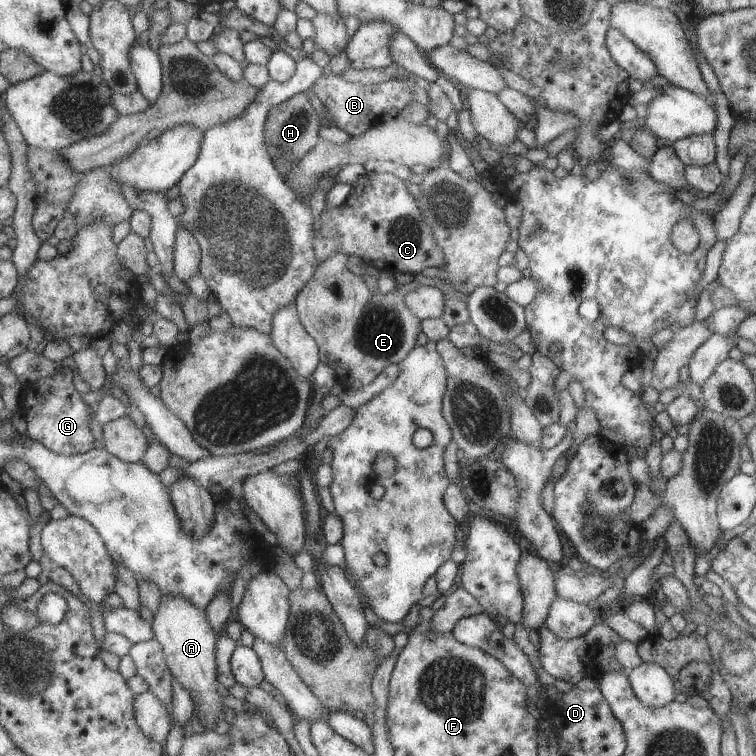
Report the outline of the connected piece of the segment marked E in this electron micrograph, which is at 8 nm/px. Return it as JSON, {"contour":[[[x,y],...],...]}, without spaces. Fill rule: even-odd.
{"contour":[[[337,252],[333,258],[319,265],[315,276],[307,282],[307,286],[299,293],[296,304],[303,326],[317,340],[320,348],[320,361],[335,370],[336,380],[346,390],[361,388],[371,384],[389,364],[401,362],[410,350],[415,348],[415,338],[421,330],[421,321],[406,306],[398,285],[391,292],[383,294],[374,292],[367,286],[363,276],[353,274],[347,266],[349,256],[345,252]]]}

